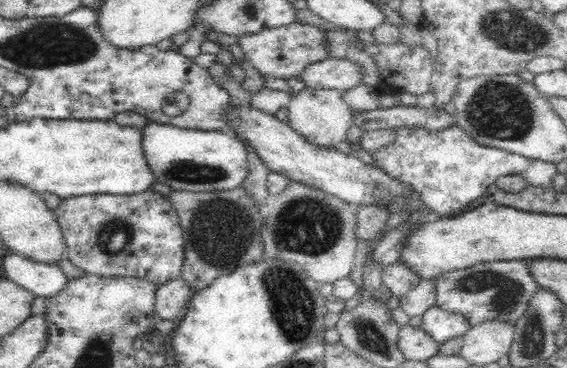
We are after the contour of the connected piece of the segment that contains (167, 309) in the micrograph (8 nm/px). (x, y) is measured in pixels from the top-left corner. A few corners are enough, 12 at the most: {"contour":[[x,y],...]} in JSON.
{"contour":[[182,278],[154,293],[158,319],[174,321],[192,294]]}

